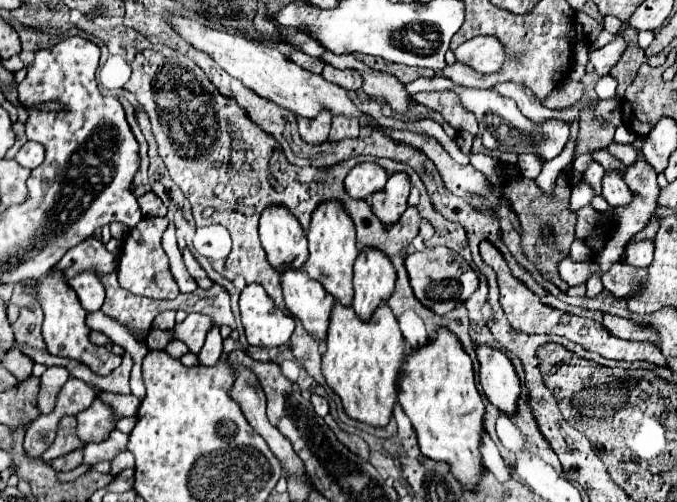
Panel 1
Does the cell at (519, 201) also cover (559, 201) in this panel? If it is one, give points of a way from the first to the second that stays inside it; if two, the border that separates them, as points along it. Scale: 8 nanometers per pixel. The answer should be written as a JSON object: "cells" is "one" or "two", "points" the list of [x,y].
{"cells":"one","points":[[523,206]]}

